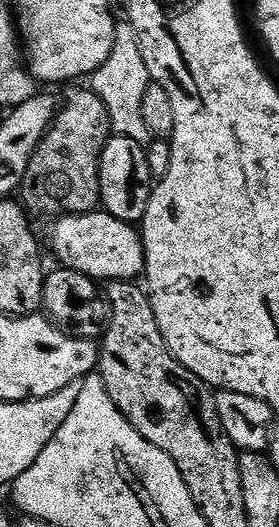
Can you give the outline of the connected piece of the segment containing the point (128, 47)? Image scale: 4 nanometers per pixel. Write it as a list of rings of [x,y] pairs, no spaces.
[[[120,21],[115,28],[115,43],[113,52],[109,52],[109,60],[105,60],[105,64],[101,64],[101,68],[97,68],[89,78],[90,89],[101,96],[105,108],[109,108],[111,129],[118,137],[144,144],[152,141],[149,128],[145,128],[145,119],[141,116],[141,99],[145,96],[145,88],[151,84],[151,73],[147,71],[145,56],[141,56],[137,32],[130,21]]]

